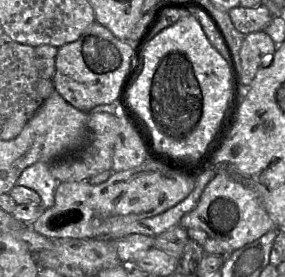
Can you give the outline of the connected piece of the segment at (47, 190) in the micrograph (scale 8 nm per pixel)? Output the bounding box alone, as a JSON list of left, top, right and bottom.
[17,162,58,209]

